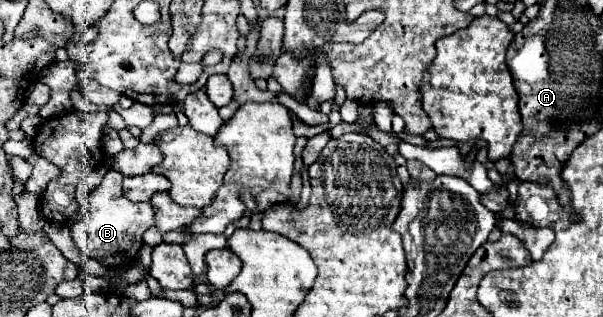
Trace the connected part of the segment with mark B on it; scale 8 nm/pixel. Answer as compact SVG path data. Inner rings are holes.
M109 170L103 180L101 186L95 188L95 192L89 194L89 210L91 216L89 220L77 220L71 226L71 236L75 240L75 244L79 246L79 250L91 258L91 260L99 260L105 266L119 266L119 264L133 264L137 260L137 252L143 246L143 232L147 228L153 226L153 208L149 202L131 202L121 194L121 182L123 182L123 174L119 174L117 170Z

